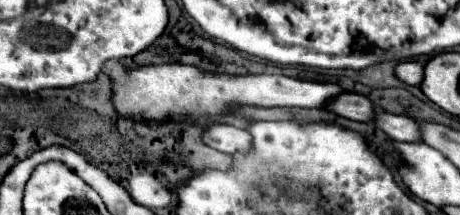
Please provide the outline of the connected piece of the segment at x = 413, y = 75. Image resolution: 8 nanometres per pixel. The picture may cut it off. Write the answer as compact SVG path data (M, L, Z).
M401 62L395 72L407 84L419 86L423 82L423 64L419 64L419 62Z

